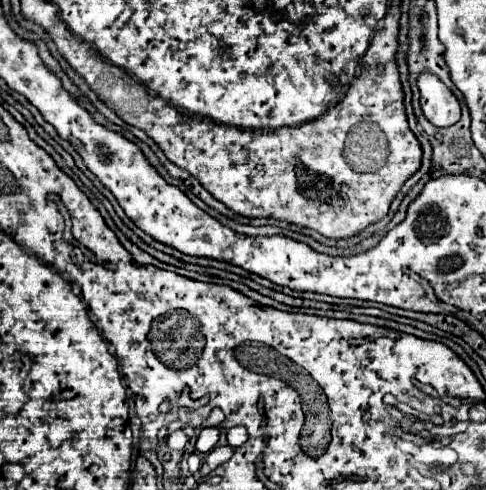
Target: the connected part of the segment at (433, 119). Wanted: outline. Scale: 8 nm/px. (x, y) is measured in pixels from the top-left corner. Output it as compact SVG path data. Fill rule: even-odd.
M422 73L418 79L420 105L430 123L450 127L460 119L460 105L454 93L432 73Z

